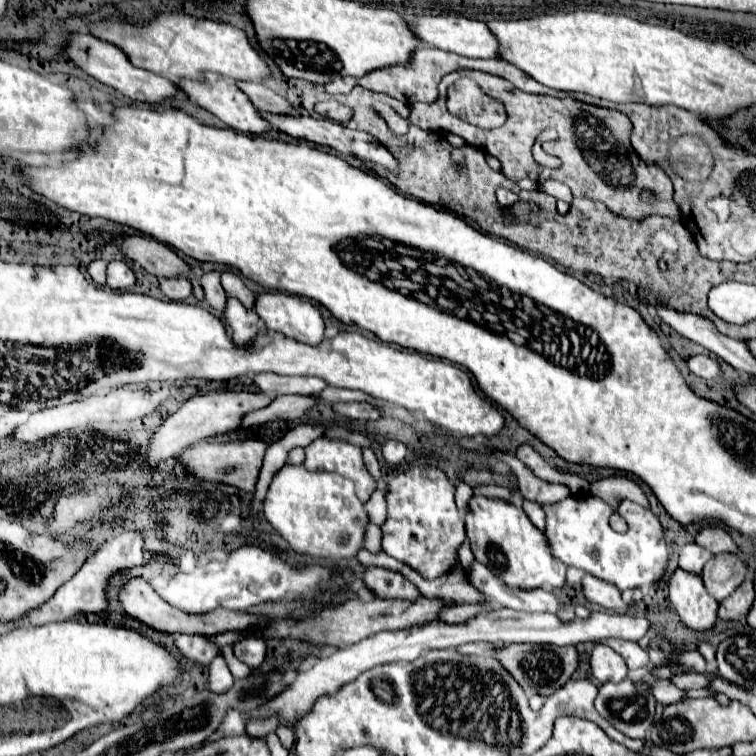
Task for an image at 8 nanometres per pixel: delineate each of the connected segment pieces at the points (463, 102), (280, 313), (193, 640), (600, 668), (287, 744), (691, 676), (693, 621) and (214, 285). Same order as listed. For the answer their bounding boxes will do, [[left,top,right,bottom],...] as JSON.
[[447,79,505,123],[255,291,325,345],[175,635,219,667],[589,643,627,683],[276,726,296,749],[671,673,715,689],[669,569,719,631],[201,273,227,313]]

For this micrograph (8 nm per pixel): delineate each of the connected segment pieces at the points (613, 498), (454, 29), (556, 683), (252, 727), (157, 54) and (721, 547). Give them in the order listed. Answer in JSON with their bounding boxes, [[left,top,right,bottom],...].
[[591,477,649,507],[409,15,501,59],[495,643,577,697],[245,721,277,737],[91,13,271,83],[695,527,739,555]]

